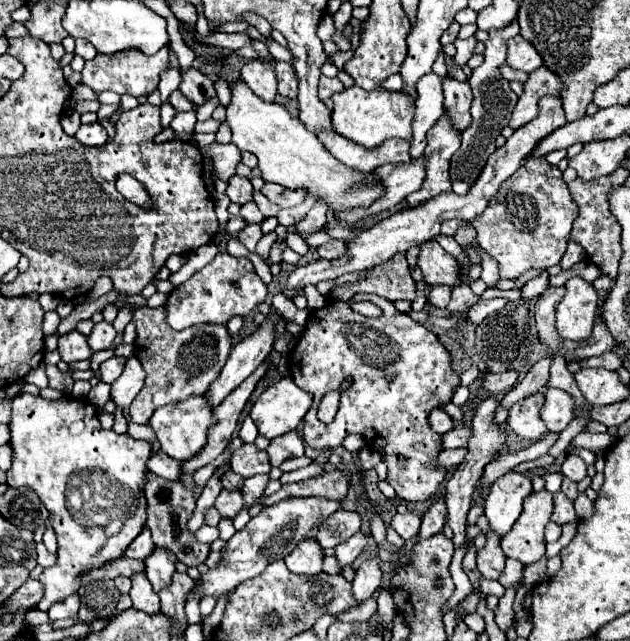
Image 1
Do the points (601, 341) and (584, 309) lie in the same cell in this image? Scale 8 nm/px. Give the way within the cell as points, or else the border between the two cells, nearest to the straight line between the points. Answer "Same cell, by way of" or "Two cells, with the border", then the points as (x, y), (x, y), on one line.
Two cells, with the border (579, 343), (584, 343), (586, 340), (589, 340), (590, 336), (592, 336), (595, 319), (597, 318), (597, 313)

